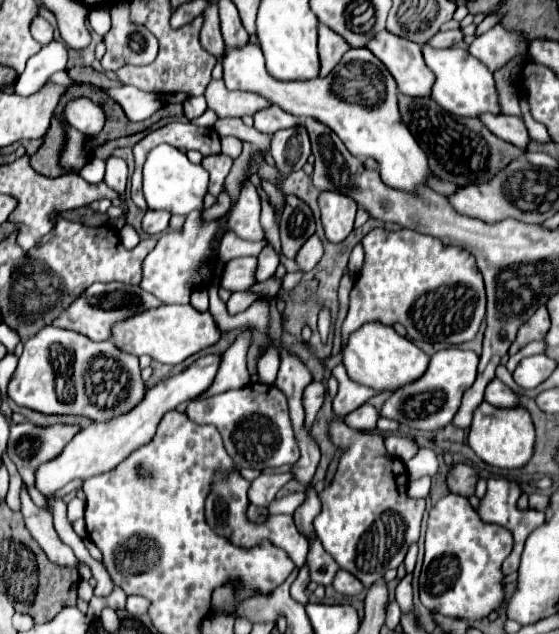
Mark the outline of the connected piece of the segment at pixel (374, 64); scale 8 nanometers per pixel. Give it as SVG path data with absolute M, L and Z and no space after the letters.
M251 40L243 46L227 46L225 54L221 56L221 64L223 82L227 88L257 92L271 104L277 104L297 118L317 118L343 140L351 154L373 156L379 162L379 172L387 186L399 190L415 190L419 184L427 184L431 170L427 166L425 152L417 146L413 134L409 134L409 128L401 122L397 108L399 92L393 76L367 48L351 48L327 78L295 82L281 82L271 78L271 74L265 70L261 48Z

